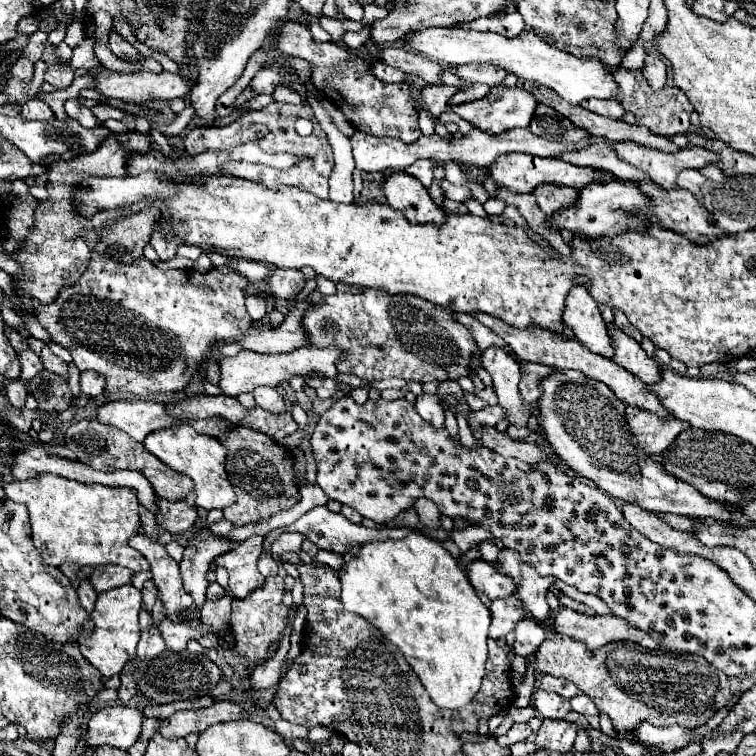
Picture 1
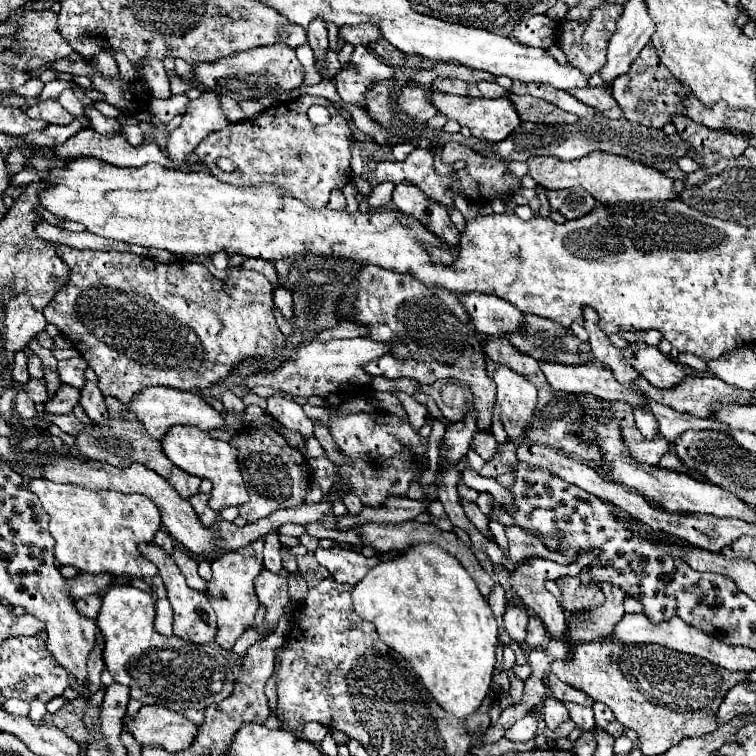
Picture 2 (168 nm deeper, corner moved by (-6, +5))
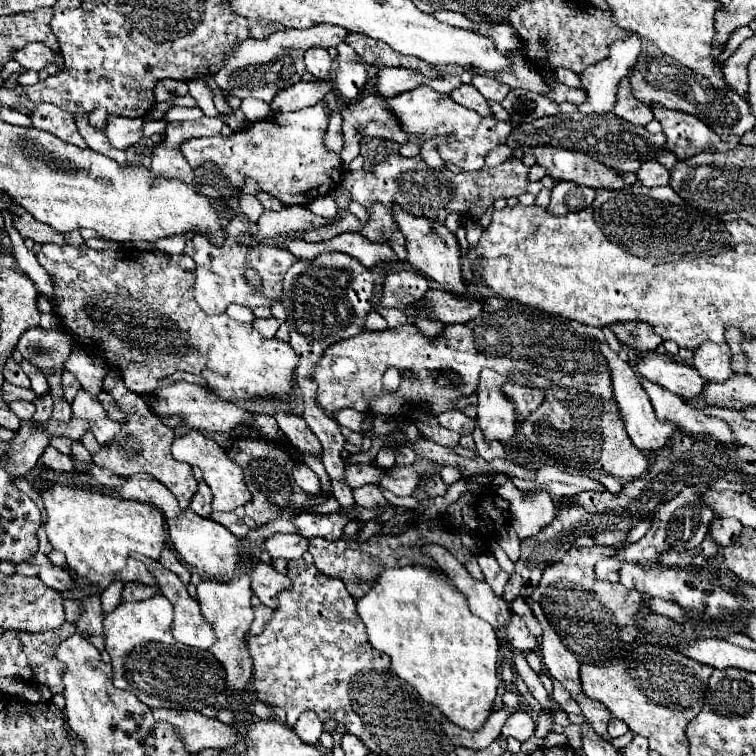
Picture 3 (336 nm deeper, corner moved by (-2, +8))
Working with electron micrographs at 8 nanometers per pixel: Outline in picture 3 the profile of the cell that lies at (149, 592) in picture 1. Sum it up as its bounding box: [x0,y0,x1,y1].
[122,582,160,602]

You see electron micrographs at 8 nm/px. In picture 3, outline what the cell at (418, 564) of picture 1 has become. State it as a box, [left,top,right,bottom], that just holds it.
[358,566,498,732]

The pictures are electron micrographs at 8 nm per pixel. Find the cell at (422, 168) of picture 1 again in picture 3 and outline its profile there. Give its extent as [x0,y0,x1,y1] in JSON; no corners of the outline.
[342,154,528,222]

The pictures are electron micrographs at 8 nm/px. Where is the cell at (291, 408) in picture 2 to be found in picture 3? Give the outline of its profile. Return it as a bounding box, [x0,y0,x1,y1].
[274,412,322,458]

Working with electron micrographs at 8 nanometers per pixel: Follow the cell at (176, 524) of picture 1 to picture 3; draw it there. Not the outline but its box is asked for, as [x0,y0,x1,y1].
[190,482,212,516]

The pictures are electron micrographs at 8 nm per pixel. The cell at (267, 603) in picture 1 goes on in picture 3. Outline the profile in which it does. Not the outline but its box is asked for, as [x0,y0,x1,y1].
[250,562,292,608]

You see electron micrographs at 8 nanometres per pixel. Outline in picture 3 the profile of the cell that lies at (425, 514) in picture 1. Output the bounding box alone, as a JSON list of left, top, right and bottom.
[380,466,420,496]

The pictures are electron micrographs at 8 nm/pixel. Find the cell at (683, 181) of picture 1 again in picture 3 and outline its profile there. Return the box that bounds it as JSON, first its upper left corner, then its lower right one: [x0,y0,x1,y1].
[636,160,670,188]

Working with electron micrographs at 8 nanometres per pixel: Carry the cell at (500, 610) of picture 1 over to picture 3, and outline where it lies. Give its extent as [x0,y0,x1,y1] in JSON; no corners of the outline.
[506,616,538,652]

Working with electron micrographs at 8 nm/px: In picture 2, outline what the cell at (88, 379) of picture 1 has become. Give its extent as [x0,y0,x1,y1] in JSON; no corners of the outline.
[80,381,108,425]

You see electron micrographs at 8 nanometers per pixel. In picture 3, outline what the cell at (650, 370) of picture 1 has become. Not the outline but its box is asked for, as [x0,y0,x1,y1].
[640,352,708,400]

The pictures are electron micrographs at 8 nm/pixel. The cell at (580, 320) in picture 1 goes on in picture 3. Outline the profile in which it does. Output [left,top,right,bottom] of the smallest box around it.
[600,344,676,452]

